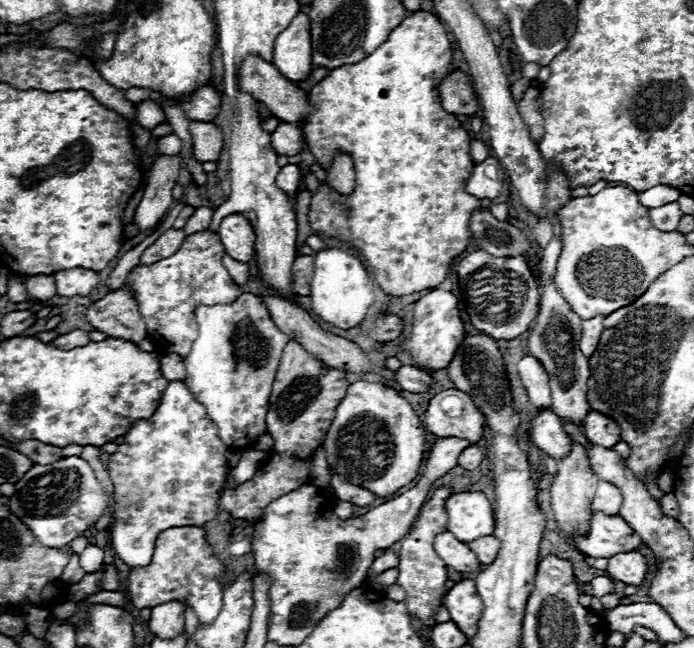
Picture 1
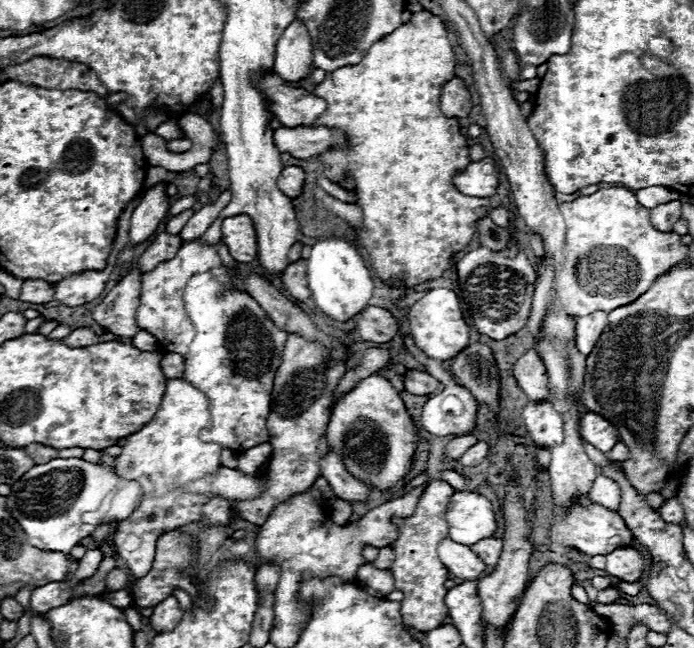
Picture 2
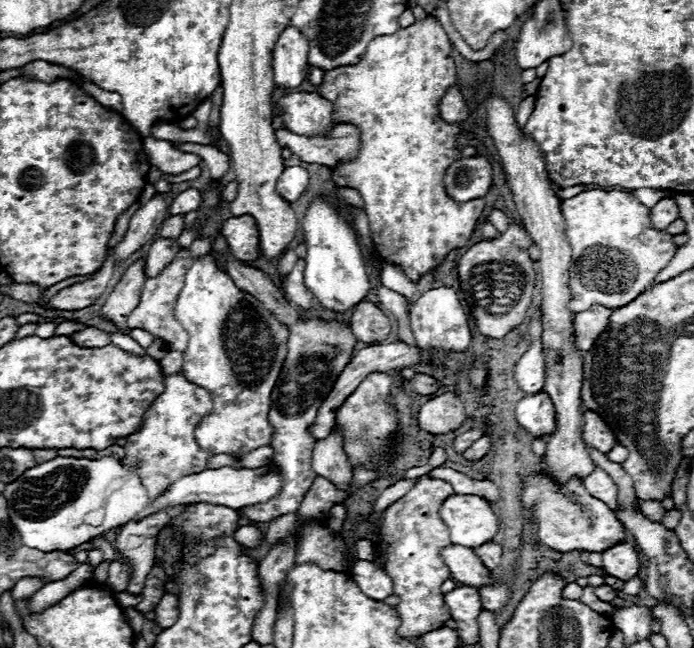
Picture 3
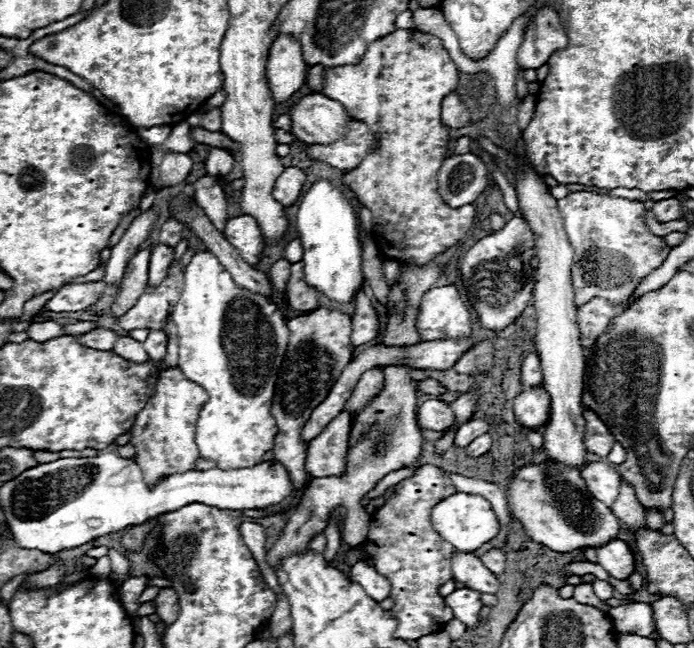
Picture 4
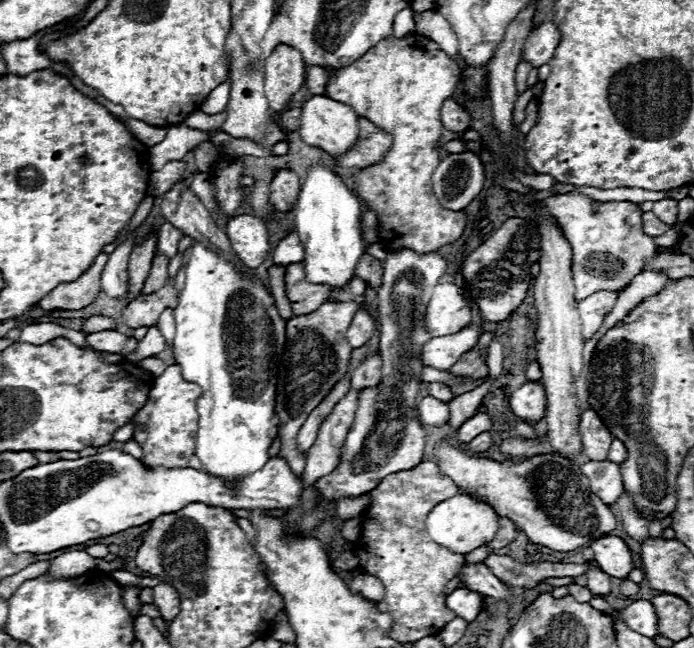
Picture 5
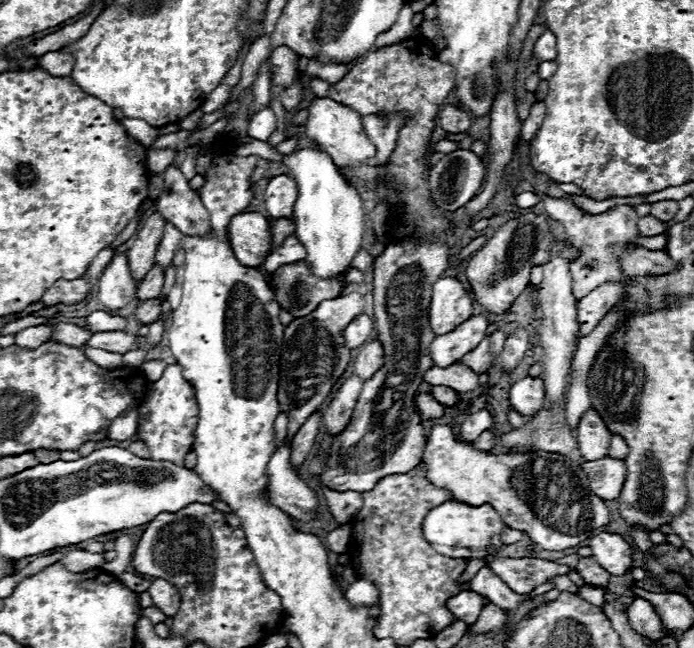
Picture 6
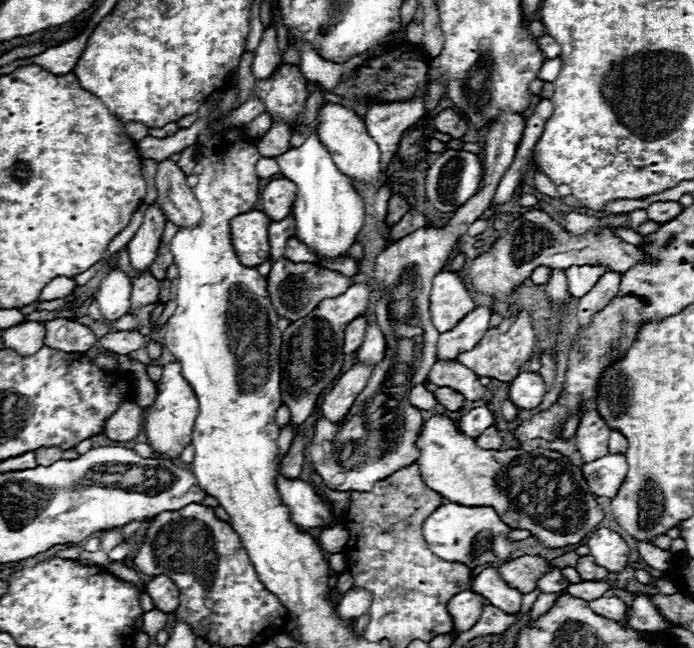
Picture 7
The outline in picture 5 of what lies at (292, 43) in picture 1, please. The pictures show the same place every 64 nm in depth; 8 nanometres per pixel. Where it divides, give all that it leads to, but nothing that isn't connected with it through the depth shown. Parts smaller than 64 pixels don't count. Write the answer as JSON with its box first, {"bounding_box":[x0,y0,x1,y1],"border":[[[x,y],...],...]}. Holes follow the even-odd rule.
{"bounding_box":[264,44,304,110],"border":[[[278,44],[264,64],[264,94],[272,110],[284,110],[292,94],[302,88],[304,78],[302,54],[288,44]]]}

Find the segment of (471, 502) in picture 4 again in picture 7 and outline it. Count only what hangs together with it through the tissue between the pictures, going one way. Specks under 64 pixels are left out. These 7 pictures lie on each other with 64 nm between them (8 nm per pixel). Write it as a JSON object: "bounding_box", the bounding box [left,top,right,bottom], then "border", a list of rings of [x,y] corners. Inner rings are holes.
{"bounding_box":[424,502,516,568],"border":[[[454,502],[440,504],[426,520],[424,520],[424,540],[430,550],[448,562],[460,562],[468,568],[486,568],[506,560],[514,550],[516,542],[508,540],[510,526],[506,526],[492,506],[462,506]]]}

